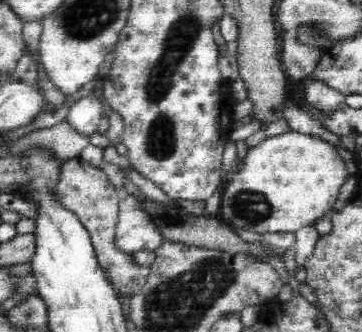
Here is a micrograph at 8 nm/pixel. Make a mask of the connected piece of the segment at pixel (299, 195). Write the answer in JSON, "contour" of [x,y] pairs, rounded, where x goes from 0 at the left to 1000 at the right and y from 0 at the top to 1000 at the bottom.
{"contour":[[[801,392],[782,407],[740,413],[682,452],[669,503],[646,518],[638,545],[622,548],[599,654],[649,702],[688,693],[724,711],[812,702],[834,684],[865,681],[876,657],[909,648],[956,527],[950,488],[925,446],[876,410]]]}

